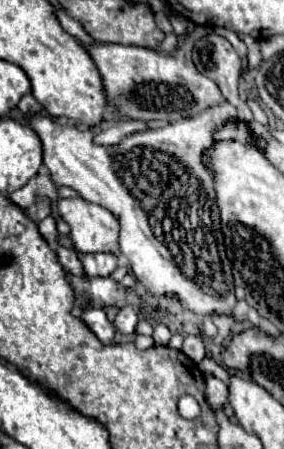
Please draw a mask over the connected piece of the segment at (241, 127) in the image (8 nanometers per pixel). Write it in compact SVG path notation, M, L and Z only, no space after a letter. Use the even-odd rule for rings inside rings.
M239 119L223 123L223 125L213 133L213 141L215 141L215 143L217 143L217 141L239 141L239 143L245 143L245 145L255 145L255 147L261 149L261 151L267 149L265 141L259 139L259 137L255 137L255 135L251 133L251 129L247 127L247 123L245 123L245 121L239 121Z

